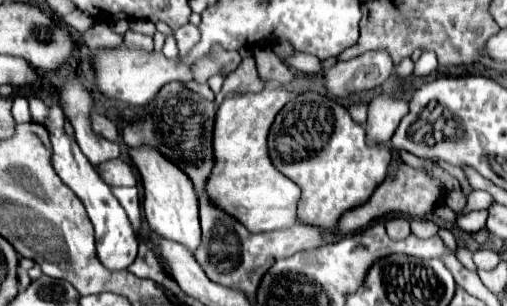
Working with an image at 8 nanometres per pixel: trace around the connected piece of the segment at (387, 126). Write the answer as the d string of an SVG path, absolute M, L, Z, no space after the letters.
M379 95L369 103L369 119L365 125L367 143L389 145L399 121L407 115L407 101L391 101L385 95Z

